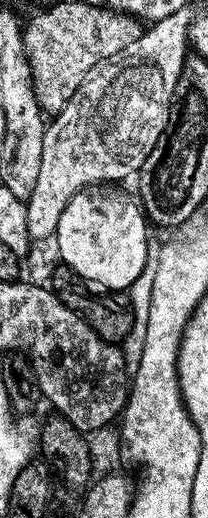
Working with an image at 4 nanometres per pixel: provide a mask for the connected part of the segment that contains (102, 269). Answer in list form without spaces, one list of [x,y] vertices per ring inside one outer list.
[[[102,183],[80,189],[71,203],[63,207],[55,242],[61,252],[60,260],[74,269],[86,283],[105,291],[128,291],[147,262],[148,241],[151,238],[149,229],[150,222],[134,194],[132,197],[124,193],[116,184]]]

